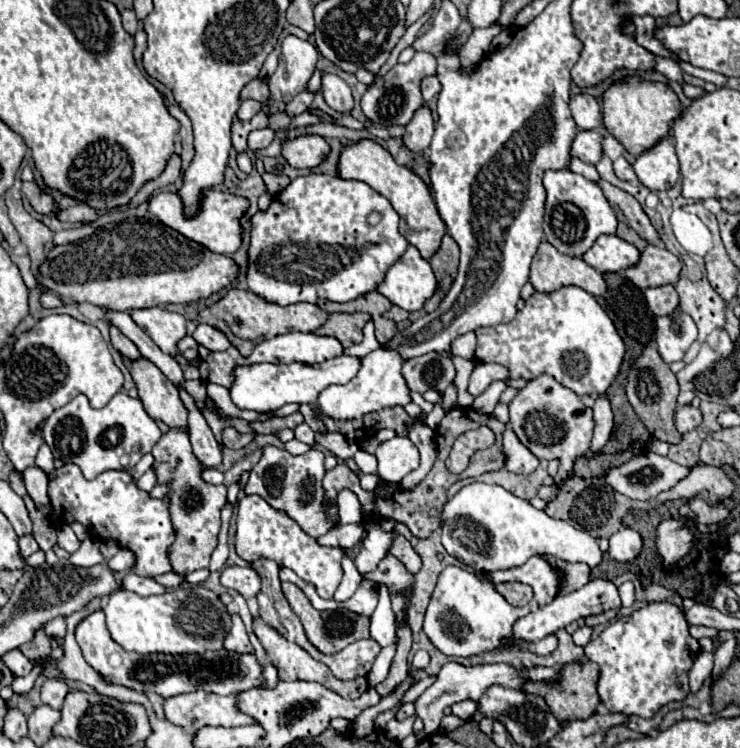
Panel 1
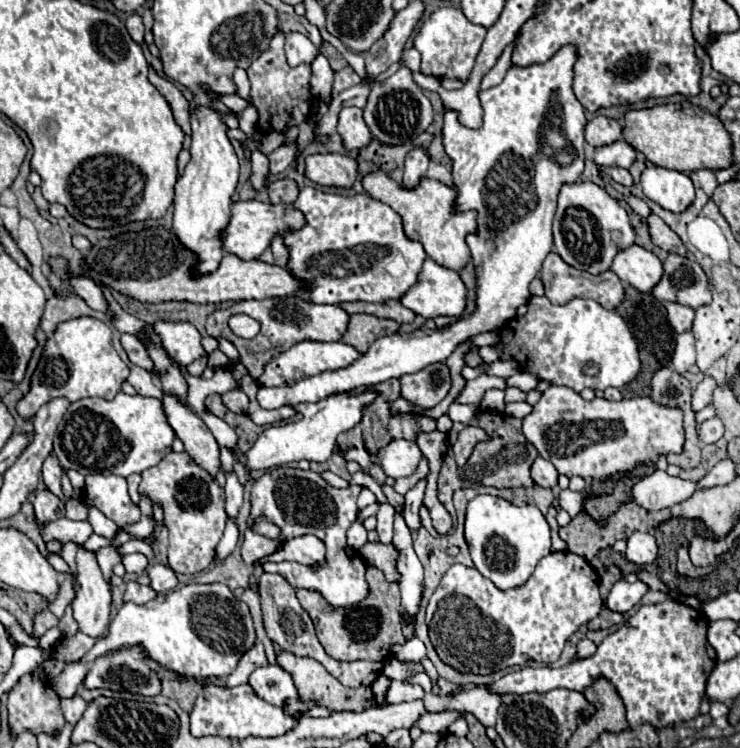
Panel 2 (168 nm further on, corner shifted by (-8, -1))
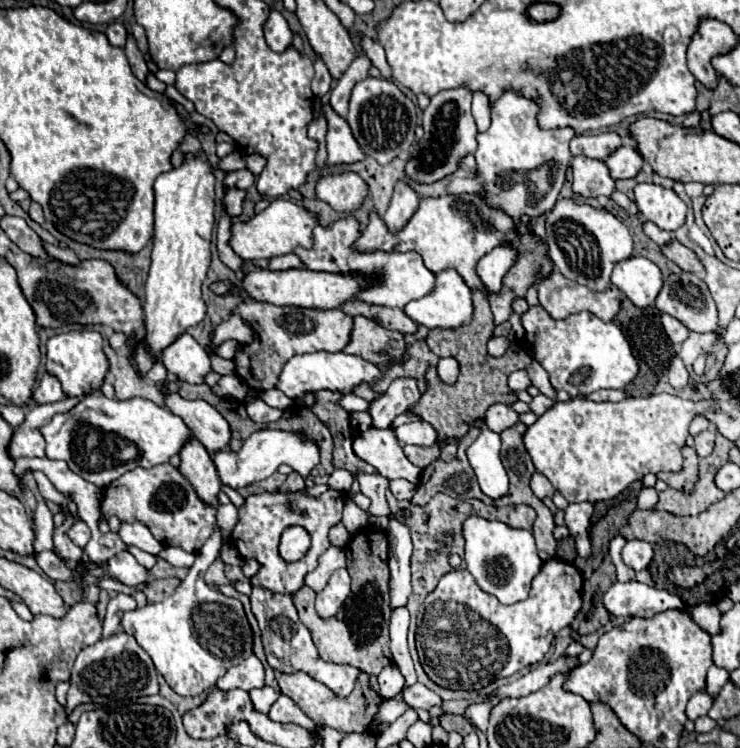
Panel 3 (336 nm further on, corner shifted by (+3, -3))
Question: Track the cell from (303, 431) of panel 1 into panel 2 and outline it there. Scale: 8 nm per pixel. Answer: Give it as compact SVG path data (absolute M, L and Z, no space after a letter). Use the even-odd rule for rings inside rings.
M344 392L344 394L332 394L316 404L302 404L302 414L304 414L302 420L292 422L292 424L282 424L282 426L270 426L258 436L254 446L248 452L244 452L246 468L268 470L274 466L286 466L286 464L300 462L300 460L326 462L334 452L336 436L340 432L354 428L360 422L364 406L370 404L374 396L376 396L374 392L364 392L358 396Z

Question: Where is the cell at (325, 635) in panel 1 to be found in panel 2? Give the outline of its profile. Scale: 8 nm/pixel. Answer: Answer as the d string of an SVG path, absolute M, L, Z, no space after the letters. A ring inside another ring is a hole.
M368 566L366 578L370 586L368 598L352 608L334 608L330 606L320 592L314 590L298 590L296 596L302 608L310 614L320 644L324 650L336 660L368 660L368 662L382 662L390 656L390 646L404 644L406 638L400 626L400 592L396 582L388 582L384 572Z

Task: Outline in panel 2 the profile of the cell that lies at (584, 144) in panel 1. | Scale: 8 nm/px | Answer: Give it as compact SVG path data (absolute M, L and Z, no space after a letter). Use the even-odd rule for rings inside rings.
M618 140L614 144L596 148L596 156L594 156L598 166L620 166L620 168L630 168L636 160L636 150L626 142L626 140Z

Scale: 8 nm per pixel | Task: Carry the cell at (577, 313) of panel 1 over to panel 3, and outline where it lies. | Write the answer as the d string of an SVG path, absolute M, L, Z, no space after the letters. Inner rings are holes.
M529 306L529 310L521 314L521 324L525 328L525 338L523 338L525 350L549 372L555 390L567 390L571 396L589 396L591 392L601 388L625 388L637 376L639 366L637 360L633 358L633 352L623 332L613 322L603 322L591 312L579 312L579 314L571 314L565 320L555 320L549 316L545 308Z

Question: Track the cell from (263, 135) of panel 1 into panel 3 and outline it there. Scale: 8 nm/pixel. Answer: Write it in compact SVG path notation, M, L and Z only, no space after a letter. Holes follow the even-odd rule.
M233 188L227 192L225 196L225 206L227 206L227 212L231 216L239 216L243 212L243 200L245 200L245 190L239 190L239 188Z

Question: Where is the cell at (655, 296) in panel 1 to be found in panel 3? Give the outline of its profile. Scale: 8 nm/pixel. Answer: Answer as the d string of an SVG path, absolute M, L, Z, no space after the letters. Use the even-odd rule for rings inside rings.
M661 314L661 322L663 322L663 328L673 344L681 344L689 336L689 330L677 318L673 318L669 314Z

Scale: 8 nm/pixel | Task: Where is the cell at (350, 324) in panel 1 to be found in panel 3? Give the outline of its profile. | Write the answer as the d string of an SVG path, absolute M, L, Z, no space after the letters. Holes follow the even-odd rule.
M355 316L351 340L343 350L347 354L365 358L367 362L379 366L381 370L387 370L393 364L401 362L405 342L403 334L399 334L397 330L387 330L365 316Z

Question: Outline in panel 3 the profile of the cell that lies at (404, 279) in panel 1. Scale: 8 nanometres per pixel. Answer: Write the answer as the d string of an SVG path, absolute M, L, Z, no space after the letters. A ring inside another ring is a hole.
M441 270L435 274L435 286L429 294L419 300L411 300L405 304L403 312L417 324L427 328L459 328L471 320L473 304L471 304L471 288L461 280L461 276L453 270Z

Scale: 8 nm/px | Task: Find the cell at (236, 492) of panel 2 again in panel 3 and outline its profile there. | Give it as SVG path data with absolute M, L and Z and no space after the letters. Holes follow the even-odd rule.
M215 526L209 540L197 552L195 564L169 598L125 612L121 618L123 632L137 638L139 646L151 656L157 672L181 696L197 696L211 690L227 668L253 654L253 634L247 616L243 620L241 602L223 596L203 580L221 546L221 530Z

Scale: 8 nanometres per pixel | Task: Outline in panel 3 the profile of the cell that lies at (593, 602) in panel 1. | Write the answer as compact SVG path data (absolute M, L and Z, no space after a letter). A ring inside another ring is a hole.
M615 582L603 596L603 604L613 616L653 616L663 610L683 610L685 604L679 596L661 588L651 588L641 582Z

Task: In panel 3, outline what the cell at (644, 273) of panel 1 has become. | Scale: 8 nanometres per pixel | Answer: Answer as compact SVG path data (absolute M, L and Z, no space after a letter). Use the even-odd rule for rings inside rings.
M693 272L669 274L655 300L659 312L681 320L693 332L711 332L717 328L717 308L707 284Z

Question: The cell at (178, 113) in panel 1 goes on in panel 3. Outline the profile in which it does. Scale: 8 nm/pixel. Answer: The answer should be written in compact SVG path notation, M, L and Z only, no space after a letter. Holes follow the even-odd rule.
M129 34L127 44L125 44L125 54L127 54L127 58L129 58L129 64L131 64L133 74L145 84L145 82L147 82L147 76L149 76L149 68L147 68L145 58L143 58L143 54L139 52L139 48L137 48L137 44L135 44L135 38L133 38L131 34Z

